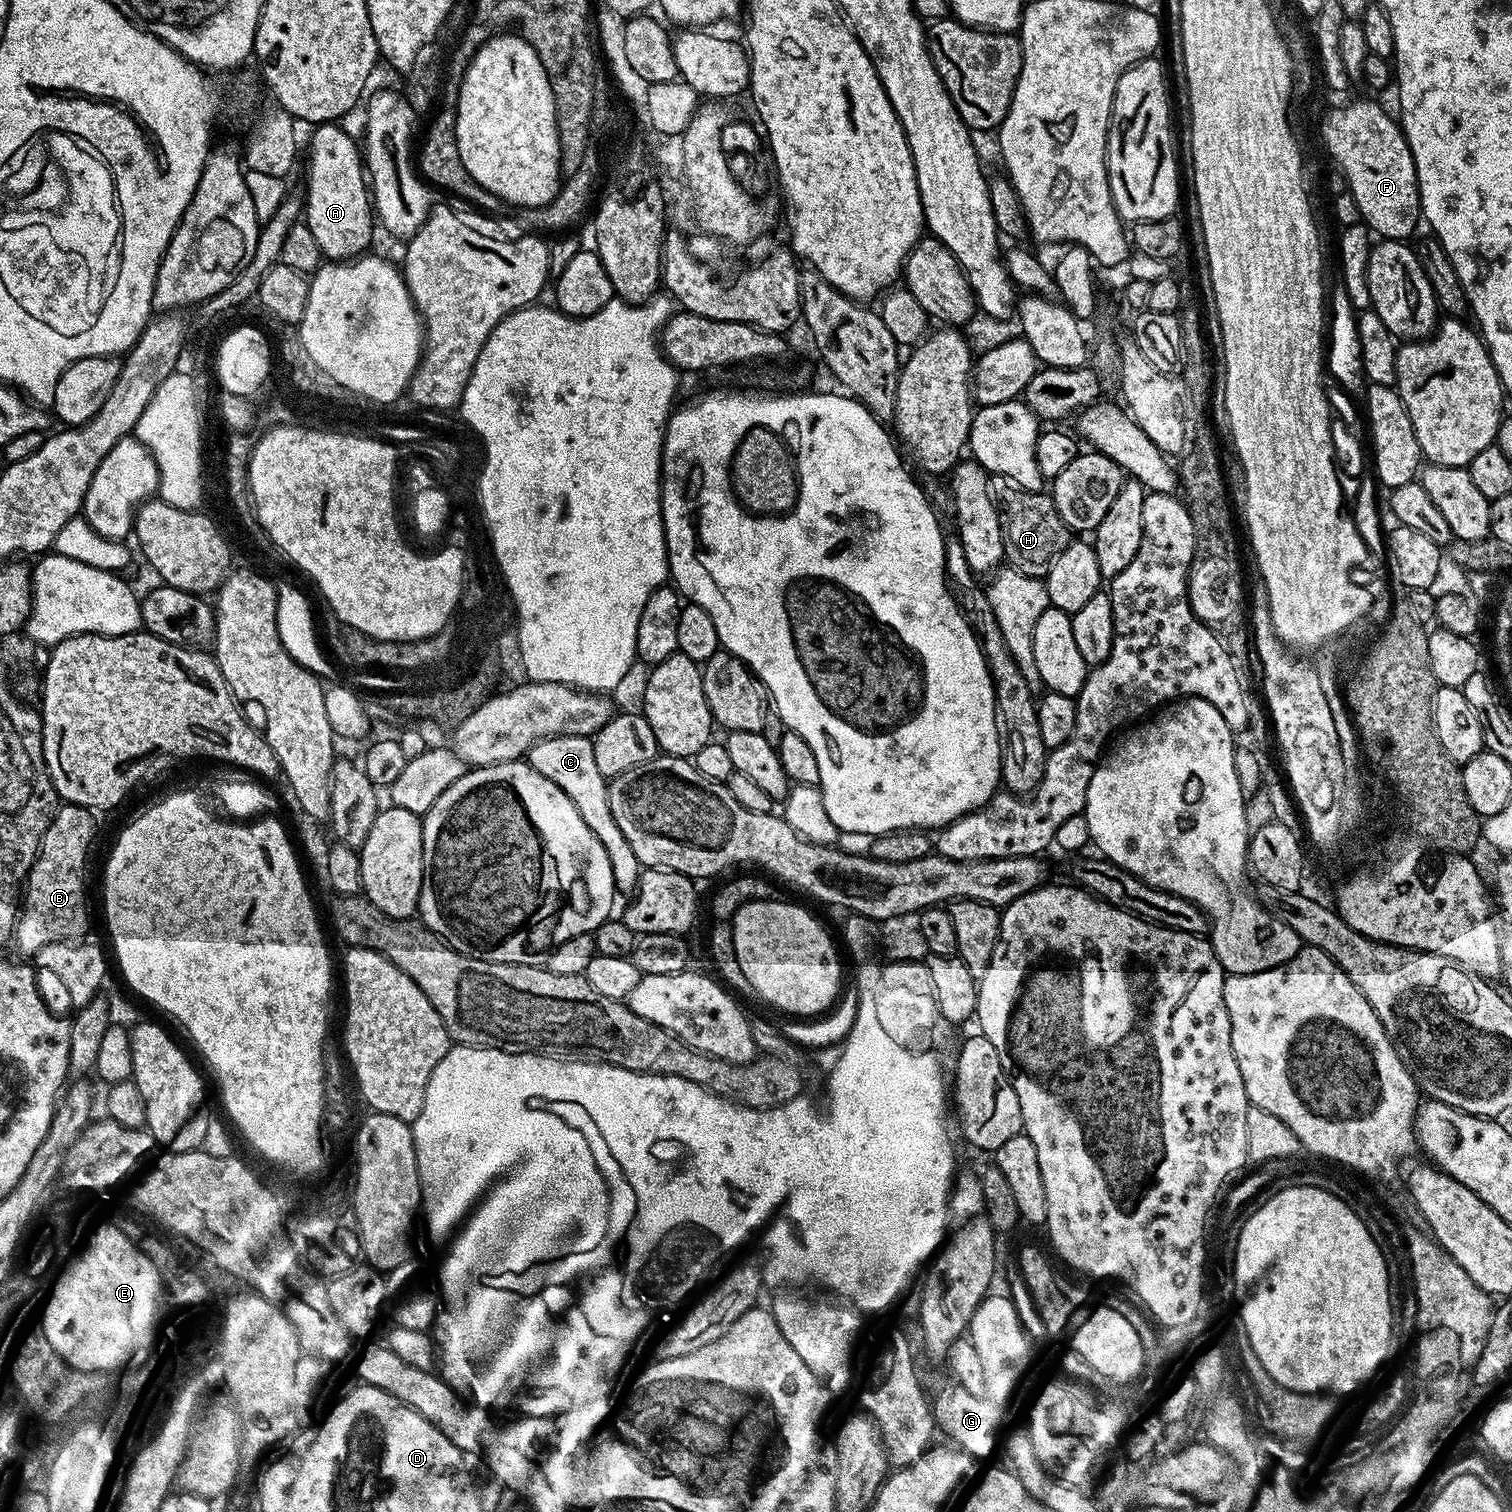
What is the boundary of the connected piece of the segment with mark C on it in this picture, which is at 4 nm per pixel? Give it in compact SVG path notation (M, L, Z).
M552 736L548 740L540 740L526 753L526 763L538 774L550 778L570 802L578 810L582 822L602 842L602 850L606 850L606 858L610 858L612 867L612 882L616 886L617 893L631 894L636 890L636 883L640 881L642 865L640 860L630 850L630 842L618 830L618 822L614 822L614 814L610 814L608 802L608 780L598 770L596 759L594 759L594 746L591 739L586 736Z

